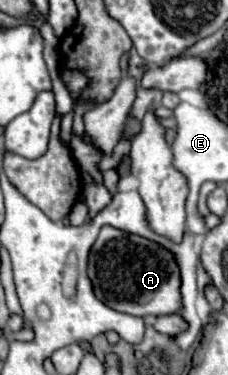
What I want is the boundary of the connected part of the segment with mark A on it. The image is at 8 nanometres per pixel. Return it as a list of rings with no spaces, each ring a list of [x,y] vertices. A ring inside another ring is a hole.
[[[103,226],[89,254],[87,274],[93,284],[95,296],[117,312],[143,318],[173,314],[181,310],[179,268],[173,260],[173,254],[147,238],[127,234],[113,226]]]

